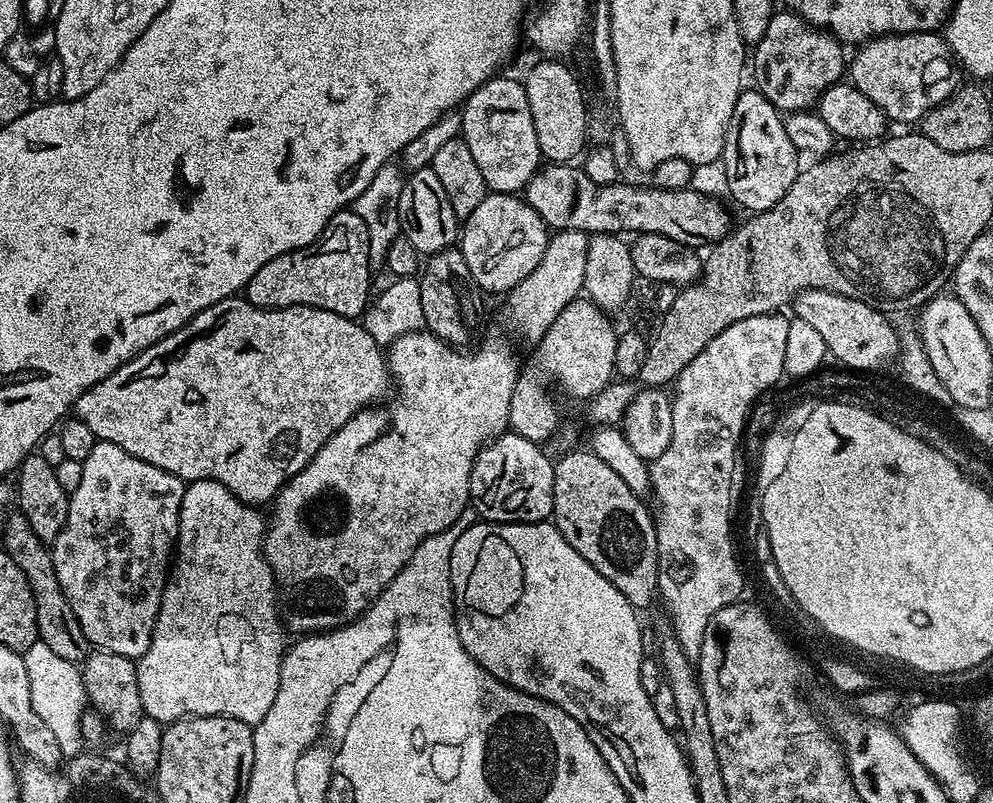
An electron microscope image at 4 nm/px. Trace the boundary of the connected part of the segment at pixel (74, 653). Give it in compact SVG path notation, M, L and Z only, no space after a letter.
M16 510L9 515L2 526L4 532L3 551L18 562L22 574L30 582L30 590L34 594L34 608L38 618L39 643L50 646L54 654L66 658L72 664L79 665L88 656L90 645L86 634L82 634L82 626L78 626L78 618L74 618L74 610L70 610L70 602L66 602L66 594L62 594L62 586L58 586L58 574L54 574L54 562L49 545L30 530L30 522L26 522L23 512Z

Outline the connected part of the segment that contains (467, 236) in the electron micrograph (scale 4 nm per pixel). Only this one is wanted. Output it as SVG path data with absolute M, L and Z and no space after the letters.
M489 191L481 204L463 221L458 232L458 247L477 289L507 294L512 291L546 254L550 229L538 218L527 200L511 192Z

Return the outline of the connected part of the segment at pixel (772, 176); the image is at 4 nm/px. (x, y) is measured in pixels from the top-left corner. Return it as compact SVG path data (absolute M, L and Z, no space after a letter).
M744 90L741 91L738 102L734 102L734 114L730 114L730 126L728 127L728 133L724 139L724 155L722 157L724 165L726 166L726 182L728 183L727 195L729 197L733 196L742 207L745 208L745 213L755 214L757 212L765 212L770 210L770 206L774 206L782 198L782 194L786 194L786 190L790 190L790 186L794 186L794 178L800 173L802 167L802 156L801 153L796 151L796 148L792 142L790 142L790 137L786 132L784 126L785 117L780 113L777 108L775 108L769 100L761 92L755 90Z

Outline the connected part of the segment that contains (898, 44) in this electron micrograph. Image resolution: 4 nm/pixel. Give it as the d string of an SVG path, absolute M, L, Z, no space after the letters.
M939 31L897 32L887 36L877 36L863 41L855 52L856 57L853 60L851 57L846 68L850 83L858 90L862 90L862 94L866 94L866 98L870 98L870 102L874 102L874 106L881 108L889 121L896 123L897 120L900 124L908 124L904 126L915 125L912 124L915 120L916 123L923 121L925 114L931 108L954 95L962 83L961 69L948 49L947 40Z

